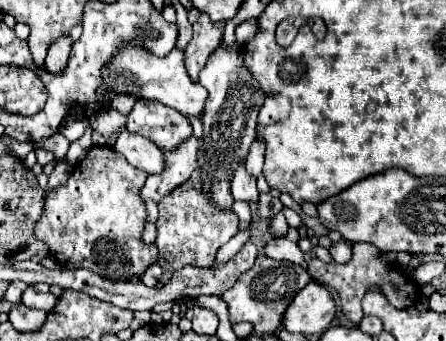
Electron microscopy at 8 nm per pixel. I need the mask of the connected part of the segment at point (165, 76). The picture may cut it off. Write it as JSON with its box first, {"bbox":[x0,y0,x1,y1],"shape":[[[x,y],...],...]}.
{"bbox":[101,43,207,115],"shape":[[[125,43],[101,67],[101,79],[109,91],[115,91],[115,95],[125,93],[137,99],[155,99],[163,105],[179,109],[183,115],[199,115],[207,99],[207,91],[189,79],[183,65],[183,51],[177,49],[161,59],[149,51],[143,51],[143,47],[135,47],[135,43]]]}

